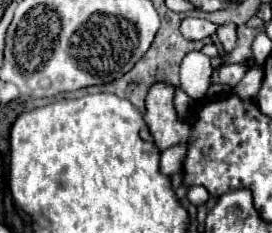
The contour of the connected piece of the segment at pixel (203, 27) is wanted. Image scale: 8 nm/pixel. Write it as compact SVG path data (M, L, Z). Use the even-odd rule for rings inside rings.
M188 16L182 20L182 26L180 26L180 32L186 40L204 40L206 36L214 34L216 32L216 24L212 22L206 22L202 18L194 18L194 16Z

